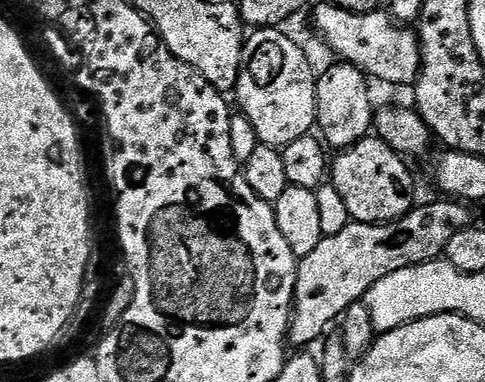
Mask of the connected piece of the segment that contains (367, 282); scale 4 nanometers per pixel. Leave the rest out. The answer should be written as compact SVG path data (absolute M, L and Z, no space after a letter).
M439 198L433 204L424 204L413 207L411 212L407 212L402 218L391 220L388 224L358 224L350 222L342 234L326 236L310 250L299 261L296 270L296 298L292 301L292 320L288 323L287 343L293 344L293 349L304 350L317 340L325 339L328 327L332 323L339 321L345 310L352 304L363 301L364 296L386 274L394 274L394 270L402 270L410 266L425 264L431 260L438 260L443 257L446 246L458 230L469 227L468 212L463 203L457 202L452 198Z

